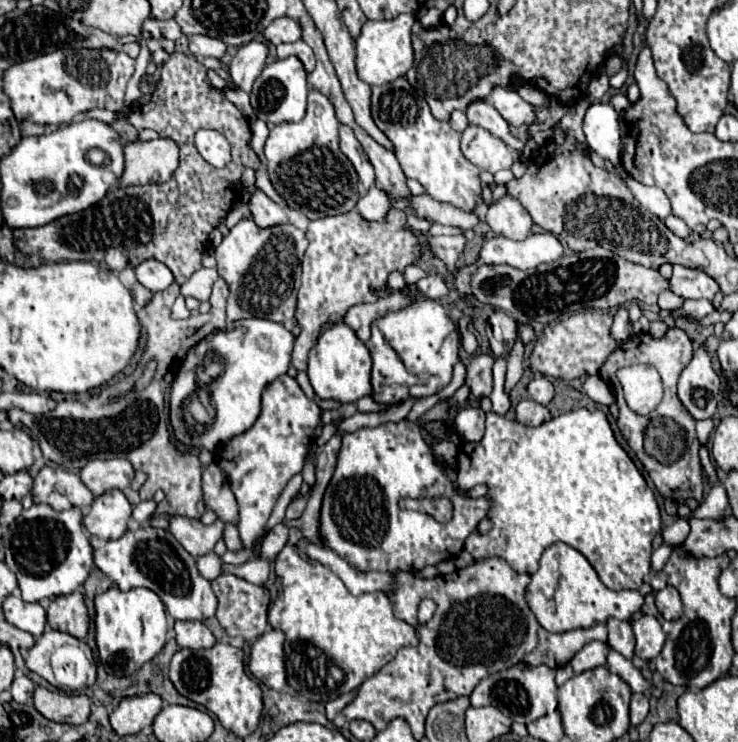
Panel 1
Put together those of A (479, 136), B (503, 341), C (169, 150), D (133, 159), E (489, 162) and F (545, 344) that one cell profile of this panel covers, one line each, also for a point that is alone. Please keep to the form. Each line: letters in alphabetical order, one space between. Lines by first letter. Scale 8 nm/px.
A E
B
C D
F

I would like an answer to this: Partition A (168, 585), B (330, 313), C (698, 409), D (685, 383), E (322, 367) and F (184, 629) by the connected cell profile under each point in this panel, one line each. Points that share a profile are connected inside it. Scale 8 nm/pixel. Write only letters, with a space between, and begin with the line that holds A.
A
B
C D
E
F

